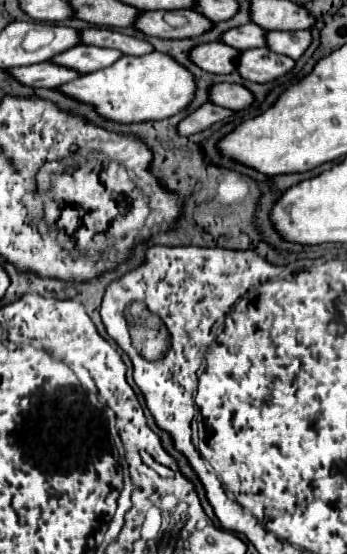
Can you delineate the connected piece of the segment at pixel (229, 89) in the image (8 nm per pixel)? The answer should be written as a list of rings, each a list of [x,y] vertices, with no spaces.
[[[215,83],[209,89],[209,101],[231,109],[231,111],[241,111],[245,107],[251,105],[253,95],[243,87],[243,85],[235,85],[235,83]]]

